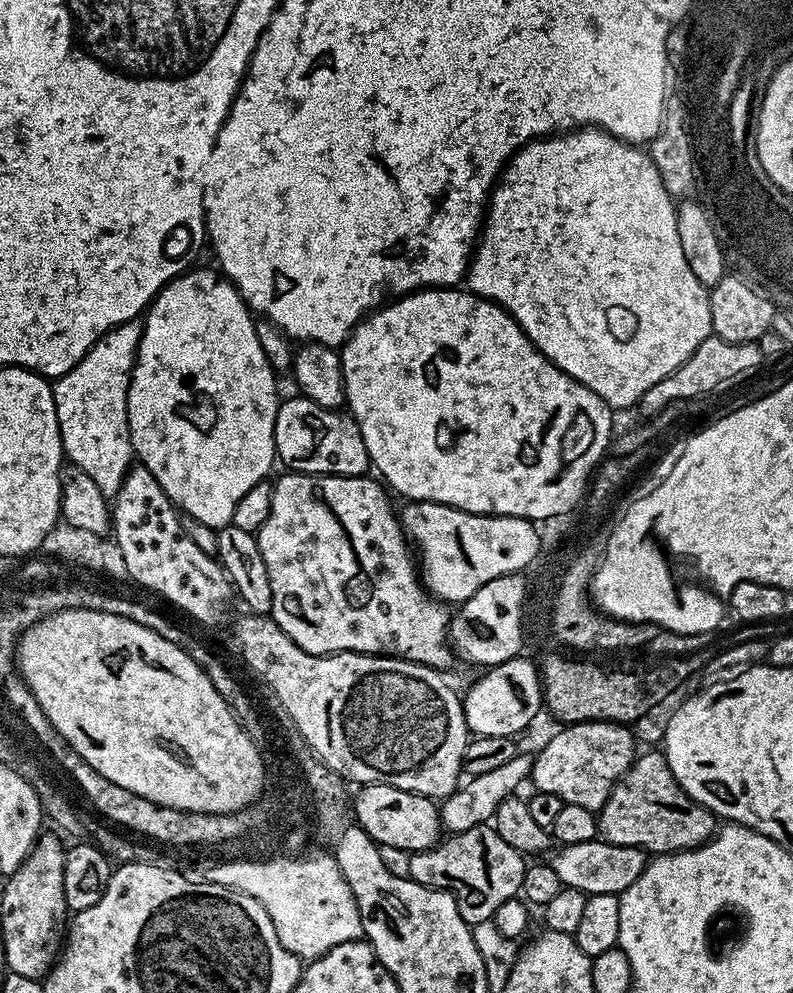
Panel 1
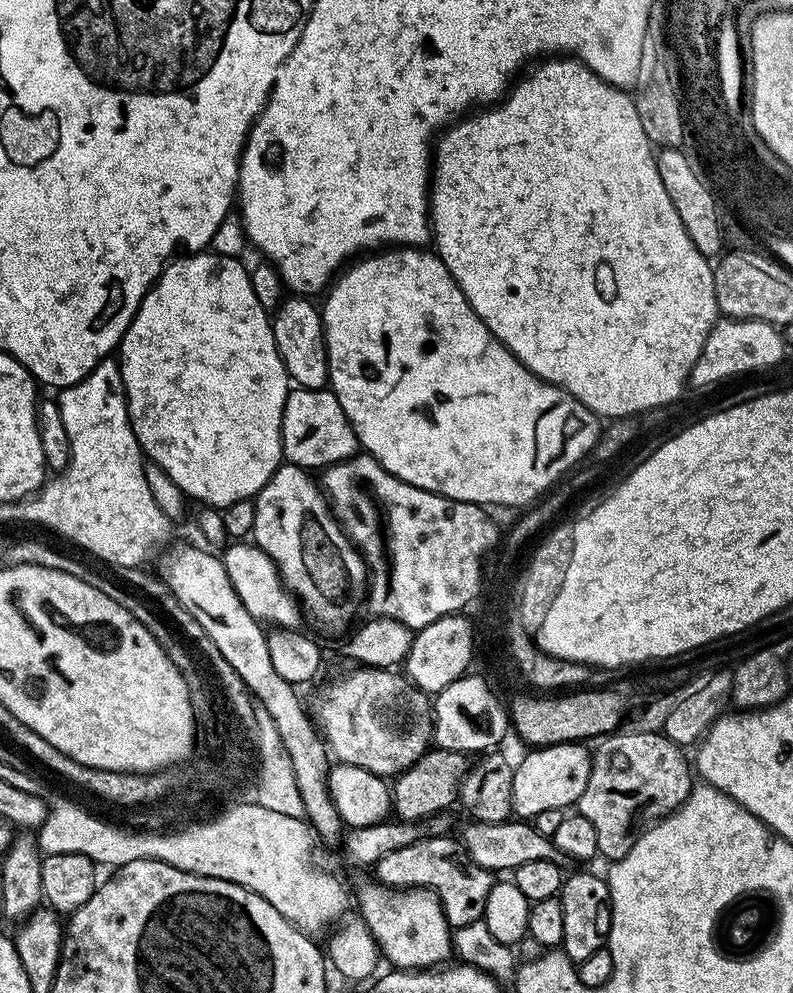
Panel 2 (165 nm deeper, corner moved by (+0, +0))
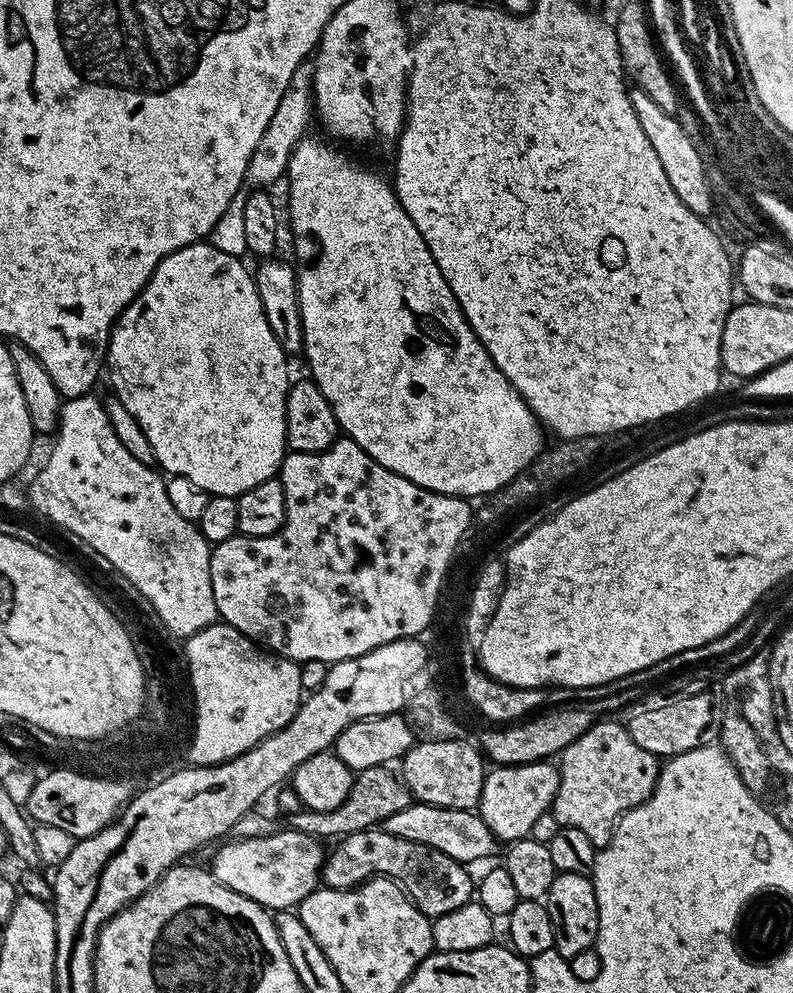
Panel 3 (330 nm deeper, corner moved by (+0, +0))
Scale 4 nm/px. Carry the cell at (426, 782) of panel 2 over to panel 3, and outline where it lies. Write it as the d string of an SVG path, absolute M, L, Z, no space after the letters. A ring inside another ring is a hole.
M381 766L355 773L352 789L342 806L325 812L298 811L290 816L291 827L307 836L343 838L367 828L380 826L384 819L400 810L406 810L414 803L413 794L405 786L403 779L397 773L395 776L394 773L387 772L388 770L387 767Z

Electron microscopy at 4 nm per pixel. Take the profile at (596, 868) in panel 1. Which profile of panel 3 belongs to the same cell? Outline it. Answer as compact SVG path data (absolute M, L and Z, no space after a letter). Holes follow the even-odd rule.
M414 802L406 810L400 810L384 819L380 827L384 833L441 850L442 853L465 866L471 864L470 862L478 862L490 857L498 847L496 836L486 826L479 813L471 809L442 808L433 804Z

